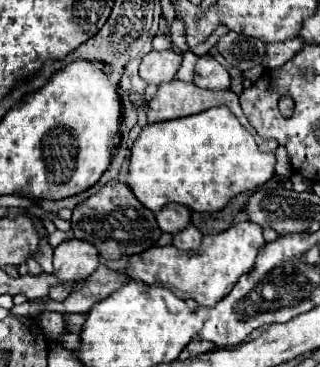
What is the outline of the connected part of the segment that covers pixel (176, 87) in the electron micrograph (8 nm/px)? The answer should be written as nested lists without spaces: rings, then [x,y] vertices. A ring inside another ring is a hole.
[[[173,79],[169,83],[163,83],[157,87],[157,93],[155,97],[149,101],[147,105],[147,123],[157,123],[157,121],[169,121],[169,119],[179,119],[179,117],[187,117],[187,115],[195,115],[195,113],[201,113],[201,111],[207,111],[211,107],[217,107],[217,105],[225,105],[233,111],[233,115],[237,115],[239,123],[245,127],[255,138],[255,141],[262,152],[275,152],[278,143],[275,140],[266,140],[257,134],[255,129],[251,126],[251,123],[247,121],[247,117],[243,115],[241,111],[241,105],[239,105],[239,97],[233,93],[233,91],[211,91],[211,89],[199,89],[195,87],[195,83],[183,83],[179,79]]]

